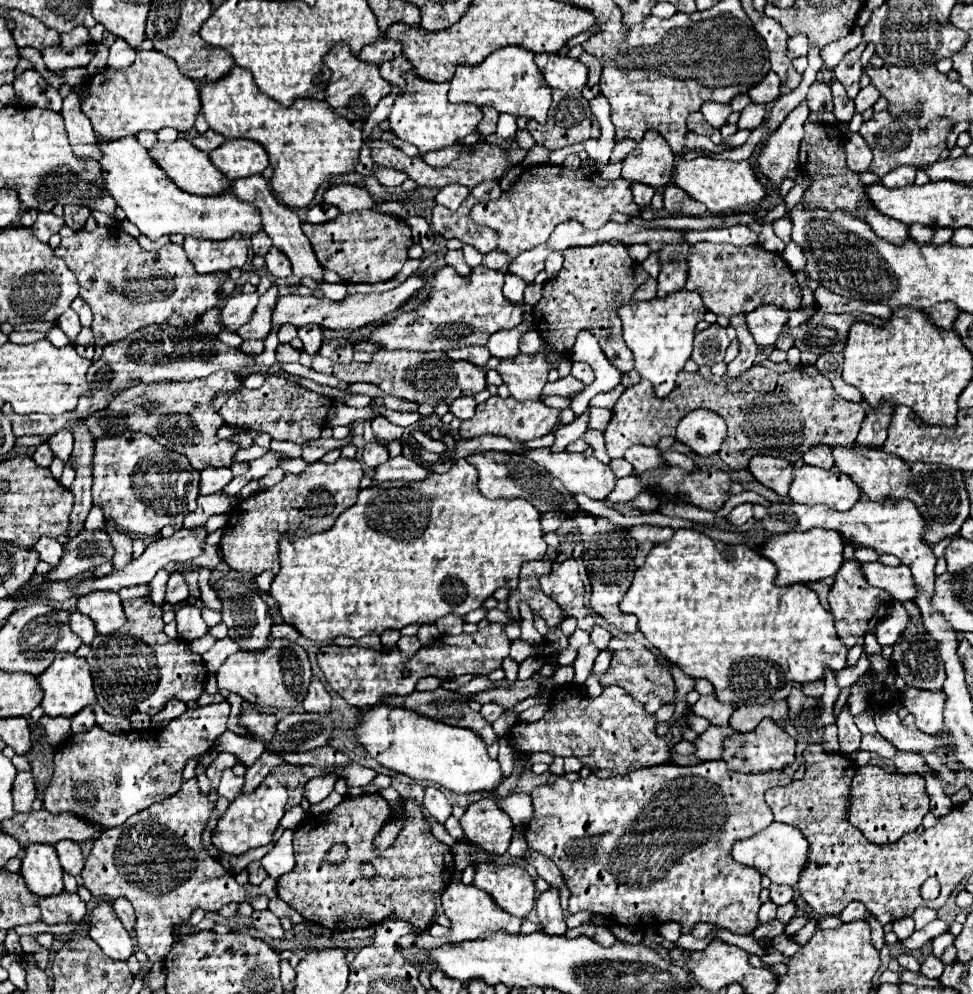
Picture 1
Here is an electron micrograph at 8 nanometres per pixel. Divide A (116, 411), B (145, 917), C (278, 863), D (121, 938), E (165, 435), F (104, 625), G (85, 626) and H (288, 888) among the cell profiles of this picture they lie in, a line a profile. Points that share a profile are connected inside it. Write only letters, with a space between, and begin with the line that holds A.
A E
B
C
D
F
G
H

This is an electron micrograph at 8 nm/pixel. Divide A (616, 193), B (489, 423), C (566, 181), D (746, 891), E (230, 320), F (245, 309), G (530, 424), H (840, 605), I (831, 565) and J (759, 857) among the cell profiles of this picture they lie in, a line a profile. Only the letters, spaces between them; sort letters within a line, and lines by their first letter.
A C
B G
D
E F
H
I
J

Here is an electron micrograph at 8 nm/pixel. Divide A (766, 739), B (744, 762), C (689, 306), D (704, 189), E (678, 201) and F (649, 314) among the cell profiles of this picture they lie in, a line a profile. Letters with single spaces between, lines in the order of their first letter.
A B
C F
D
E

